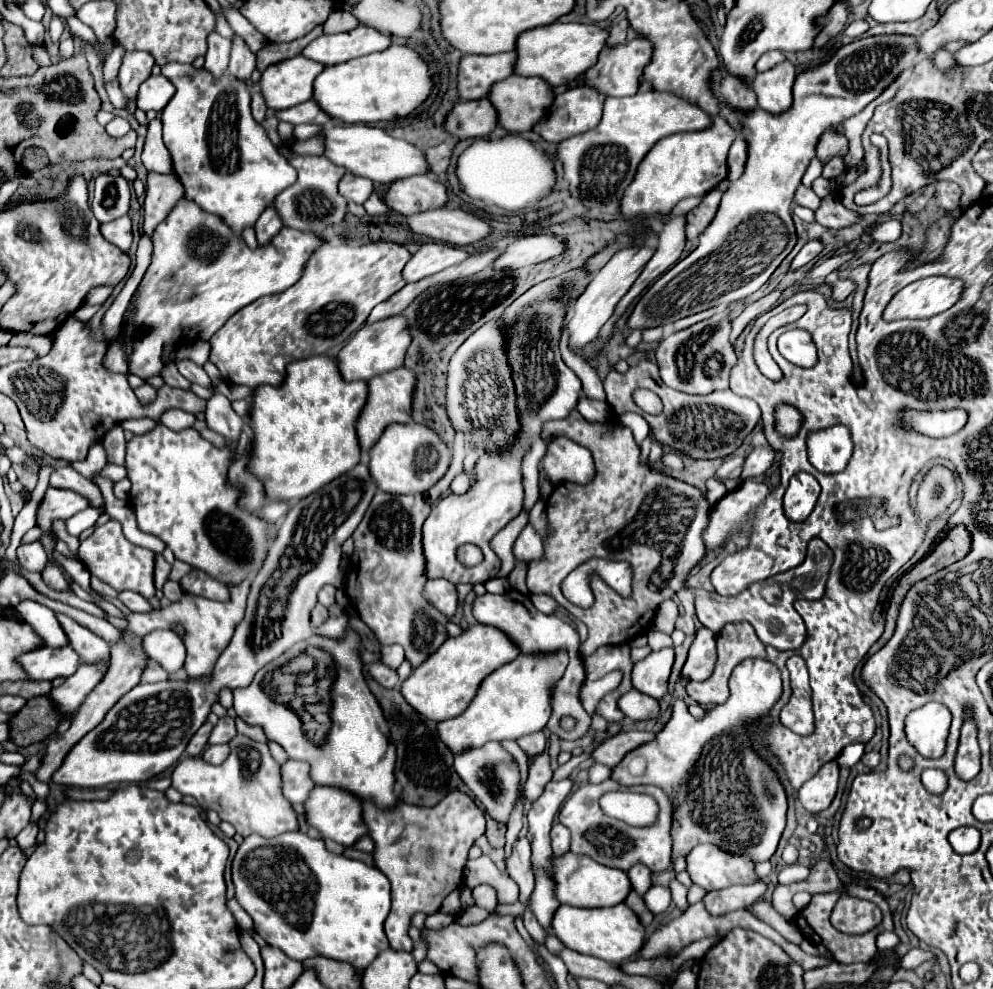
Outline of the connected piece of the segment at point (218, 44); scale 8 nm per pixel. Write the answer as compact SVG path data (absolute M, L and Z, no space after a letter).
M213 32L213 34L209 34L207 42L209 42L209 50L205 54L205 68L211 74L219 76L219 74L223 74L227 70L229 52L231 52L231 40L223 38L217 32Z

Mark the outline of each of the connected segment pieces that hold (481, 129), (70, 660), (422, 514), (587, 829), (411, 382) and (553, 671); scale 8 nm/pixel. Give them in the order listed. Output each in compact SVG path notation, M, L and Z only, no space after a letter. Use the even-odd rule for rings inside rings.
M487 98L457 102L445 118L445 132L451 136L465 138L481 138L487 136L497 126L497 114Z
M37 648L17 658L29 680L55 680L59 676L71 676L79 668L79 656L73 648Z
M377 492L361 524L353 532L357 558L355 582L345 590L365 624L375 632L381 644L401 644L405 658L415 666L427 660L449 636L449 618L441 614L423 594L427 566L421 542L421 526L429 516L429 502L423 494L385 494Z
M605 780L601 784L585 784L585 786L577 788L563 802L563 806L559 810L559 822L563 826L567 826L571 832L571 852L585 854L603 866L619 868L625 872L635 864L645 864L651 872L663 872L663 870L671 868L671 836L669 836L671 820L673 820L671 802L661 788L657 788L657 786L627 786L625 788L613 780ZM611 790L629 790L629 792L641 792L641 794L653 796L659 804L657 822L653 826L635 828L621 820L607 818L607 814L599 806L599 798Z
M397 368L393 372L381 374L377 378L371 378L367 382L369 386L369 396L367 404L357 420L357 436L359 436L359 446L367 454L377 440L381 438L383 430L393 424L393 422L411 422L411 394L415 388L415 374L407 368Z
M519 654L513 662L499 666L485 682L481 682L477 696L469 708L449 720L437 724L441 740L453 754L461 754L469 748L479 748L489 740L517 740L521 736L543 730L551 716L551 690L553 684L561 678L567 666L567 654Z

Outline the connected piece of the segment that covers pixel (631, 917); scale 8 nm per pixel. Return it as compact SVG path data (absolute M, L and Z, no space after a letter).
M559 906L551 920L551 932L563 942L565 948L571 948L579 954L595 956L611 964L619 964L633 956L643 946L643 926L635 918L635 914L625 906L609 906L609 908L575 908L575 906Z

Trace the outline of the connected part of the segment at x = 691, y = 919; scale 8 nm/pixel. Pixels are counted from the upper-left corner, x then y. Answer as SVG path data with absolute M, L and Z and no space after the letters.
M697 902L697 904L689 906L679 918L671 920L669 924L665 924L665 926L659 928L659 930L655 930L655 932L651 934L649 942L645 944L645 948L641 950L641 956L639 956L639 958L655 958L655 956L661 956L661 954L669 954L669 952L675 952L675 950L679 950L679 948L683 948L683 946L687 946L687 944L691 944L691 942L695 942L695 940L701 940L701 938L715 938L715 936L727 934L729 930L733 930L733 928L737 928L737 926L739 926L739 928L753 930L753 932L759 932L761 936L773 940L775 944L779 944L779 946L781 946L781 948L783 948L783 950L785 950L785 952L787 952L787 954L789 954L789 956L805 971L811 970L815 968L815 966L825 966L825 964L829 964L827 959L823 958L823 956L811 956L806 954L800 946L793 944L793 942L789 942L789 940L785 940L785 938L779 934L779 932L775 932L769 924L765 924L765 922L761 922L759 918L751 916L747 910L735 910L735 912L723 914L721 918L713 918L713 914L709 914L709 912L705 910L703 902Z

